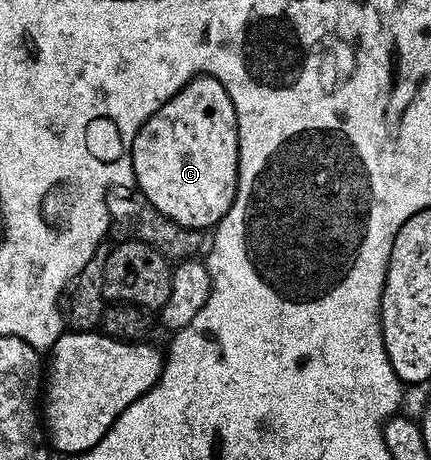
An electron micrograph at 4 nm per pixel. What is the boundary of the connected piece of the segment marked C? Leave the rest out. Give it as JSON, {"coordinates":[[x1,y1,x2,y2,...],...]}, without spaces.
{"coordinates":[[198,75,196,79,192,79,189,83,178,86,176,93,141,126,133,142,132,153,133,177,136,190,140,194,145,195,147,201,151,201,151,205,155,205,155,209,159,209,159,213,171,217,171,221,179,221,179,225,184,227,195,227,198,229,216,228,218,221,227,213,227,209,231,209,231,205,235,201,235,193,237,192,237,166,239,165,237,114,235,113,235,105,231,105,231,97,227,97,227,89,223,89,223,85,219,81,212,79,210,75]]}

